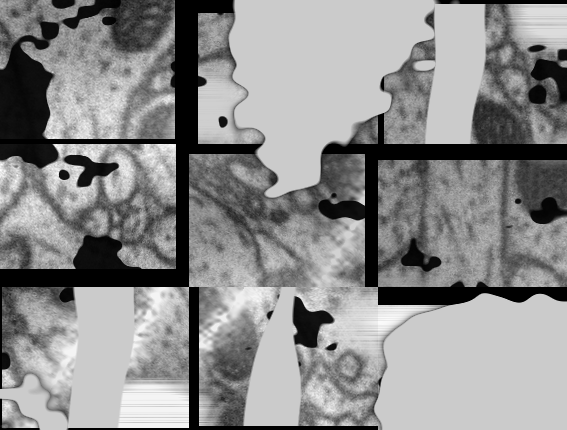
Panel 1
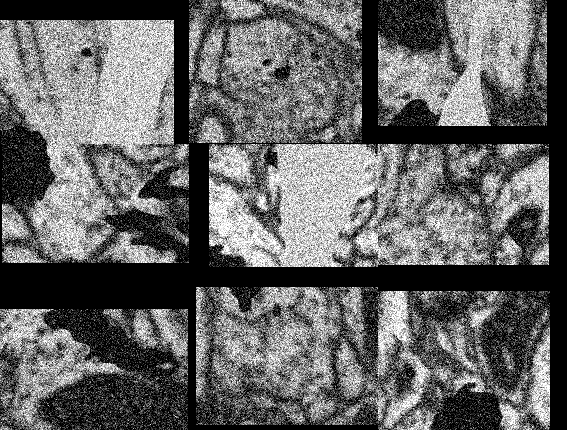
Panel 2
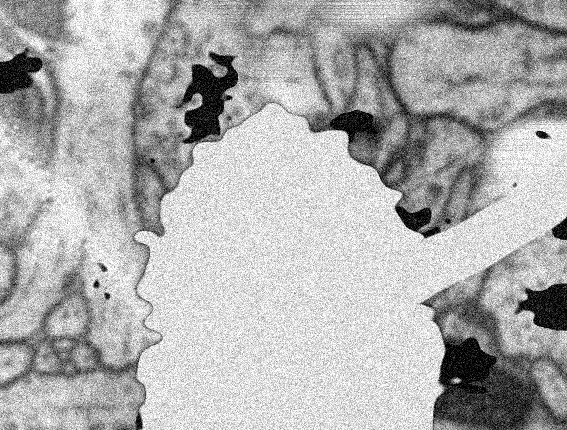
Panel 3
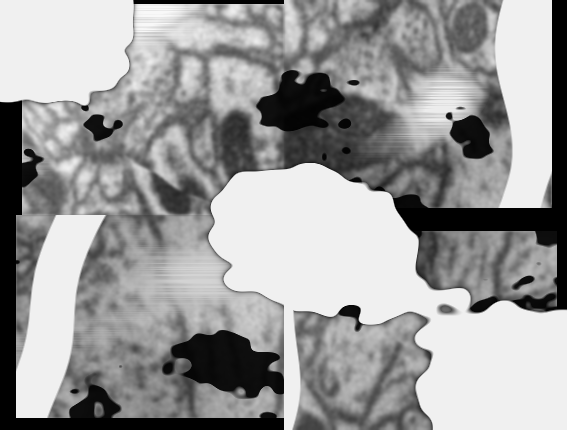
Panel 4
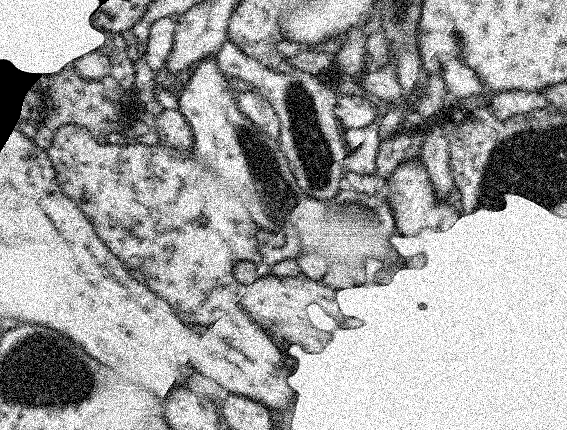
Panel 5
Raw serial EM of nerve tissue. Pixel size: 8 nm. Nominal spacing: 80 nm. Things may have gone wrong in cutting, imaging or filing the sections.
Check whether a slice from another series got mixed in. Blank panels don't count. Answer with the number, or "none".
none

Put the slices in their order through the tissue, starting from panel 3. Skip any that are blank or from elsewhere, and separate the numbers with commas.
3, 1, 5, 4, 2

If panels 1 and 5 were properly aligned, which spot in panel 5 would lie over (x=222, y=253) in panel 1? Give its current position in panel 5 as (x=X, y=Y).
(x=486, y=45)

